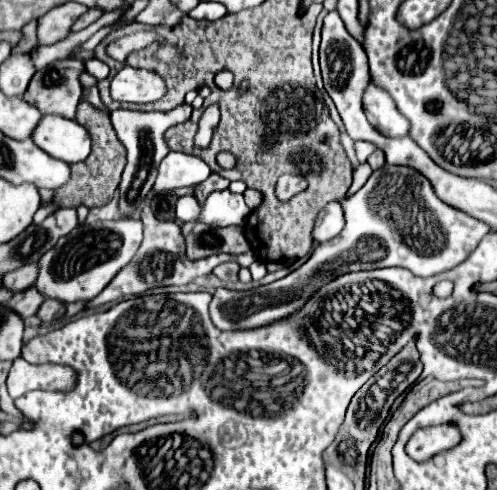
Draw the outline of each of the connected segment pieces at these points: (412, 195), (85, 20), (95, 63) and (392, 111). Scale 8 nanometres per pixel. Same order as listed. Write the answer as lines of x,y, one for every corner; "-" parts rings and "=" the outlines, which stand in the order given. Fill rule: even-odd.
386,164
384,168
372,172
368,182
354,196
344,198
340,204
346,216
344,230
336,238
316,244
310,258
300,268
268,286
248,292
218,288
210,304
210,318
214,326
220,330
252,330
274,324
274,320
284,320
300,312
300,308
304,308
304,304
322,286
354,270
400,266
414,272
416,276
432,276
460,264
480,242
476,240
478,220
444,204
436,196
430,180
408,166
-
378,186
400,186
400,198
404,198
400,200
400,206
398,202
392,202
396,190
374,192
=
88,8
76,22
74,22
74,26
72,26
72,30
74,32
78,32
78,30
82,30
82,28
86,28
86,26
90,26
92,22
96,22
100,16
104,14
104,10
102,8
=
88,59
83,61
86,70
96,79
102,80
108,77
109,67
98,59
=
368,84
364,92
364,112
368,122
387,137
408,136
410,132
408,118
400,116
392,98
374,84

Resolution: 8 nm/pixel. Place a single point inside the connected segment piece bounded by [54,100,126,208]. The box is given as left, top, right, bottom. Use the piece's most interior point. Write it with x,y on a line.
93,182

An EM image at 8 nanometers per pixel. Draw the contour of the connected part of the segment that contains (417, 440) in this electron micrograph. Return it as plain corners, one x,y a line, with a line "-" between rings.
454,424
428,426
428,428
420,428
412,434
412,438
406,444
406,452
416,462
426,462
432,456
460,444
460,440
462,440
460,430
456,430

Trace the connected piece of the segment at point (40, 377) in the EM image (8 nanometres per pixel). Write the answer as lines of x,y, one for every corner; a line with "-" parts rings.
16,358
6,384
12,398
20,398
30,390
68,390
74,384
74,370
56,364
32,366

